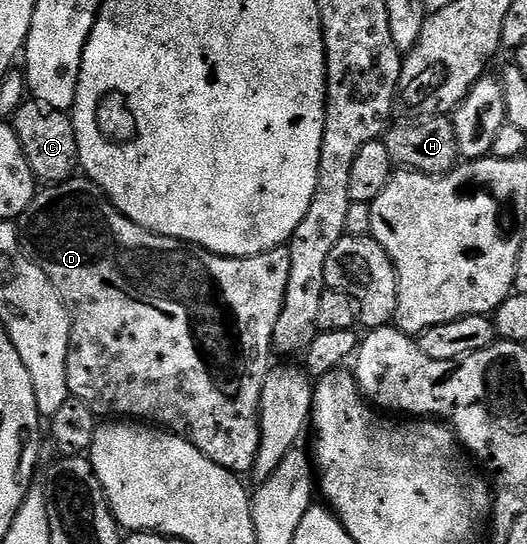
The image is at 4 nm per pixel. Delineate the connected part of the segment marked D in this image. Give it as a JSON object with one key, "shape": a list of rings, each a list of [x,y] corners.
{"shape":[[[74,176],[66,182],[46,185],[34,193],[31,204],[23,215],[23,238],[37,265],[61,294],[65,307],[69,309],[69,317],[73,319],[67,352],[67,388],[70,395],[83,400],[83,404],[87,404],[87,408],[91,408],[91,412],[98,416],[109,414],[105,416],[116,416],[121,420],[140,420],[142,423],[167,430],[170,434],[184,435],[191,444],[195,444],[195,448],[199,448],[199,452],[203,452],[203,456],[207,456],[215,464],[227,468],[232,474],[248,475],[259,452],[259,404],[263,380],[271,369],[269,354],[274,353],[275,322],[283,312],[287,280],[291,276],[288,245],[264,250],[254,258],[224,258],[221,254],[212,254],[209,250],[202,250],[200,246],[190,246],[188,242],[180,242],[177,238],[159,236],[147,228],[139,228],[139,224],[116,210],[108,196],[84,176]]]}

